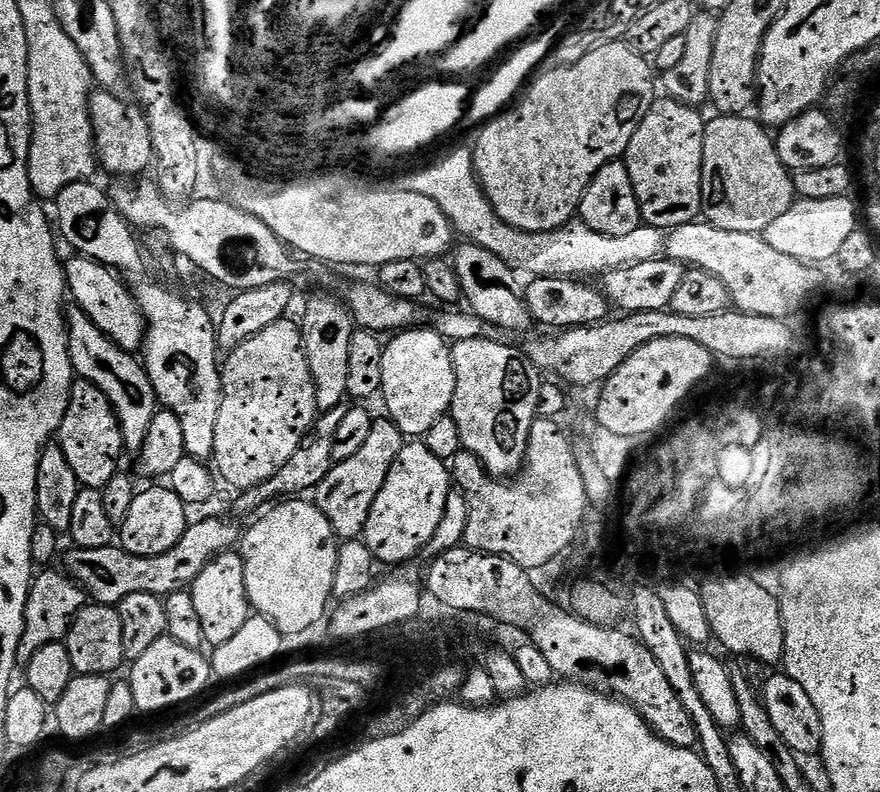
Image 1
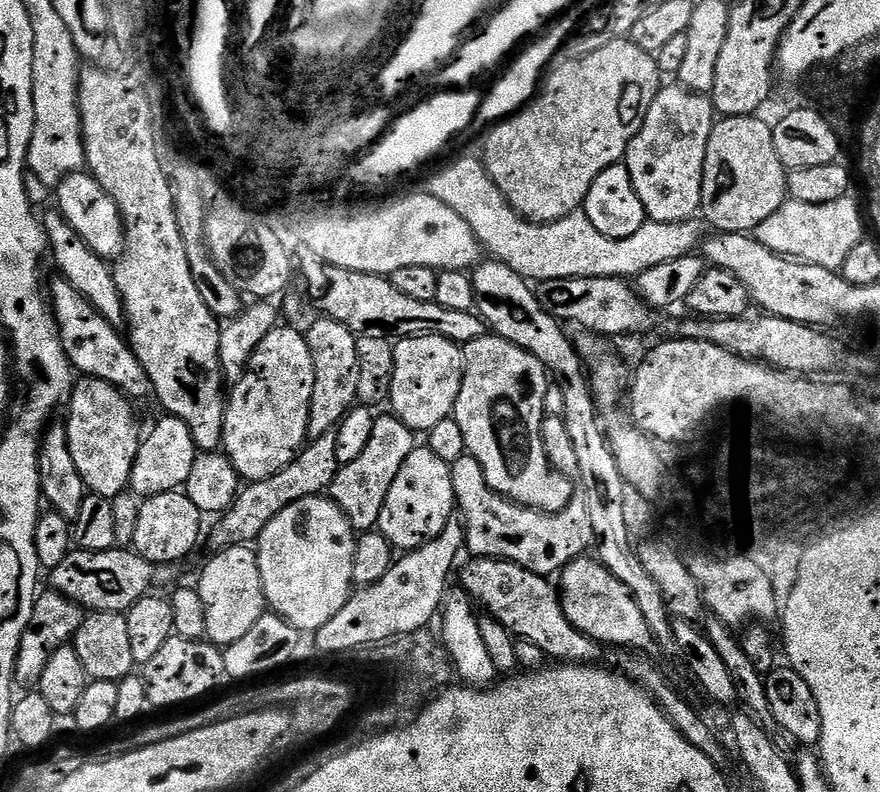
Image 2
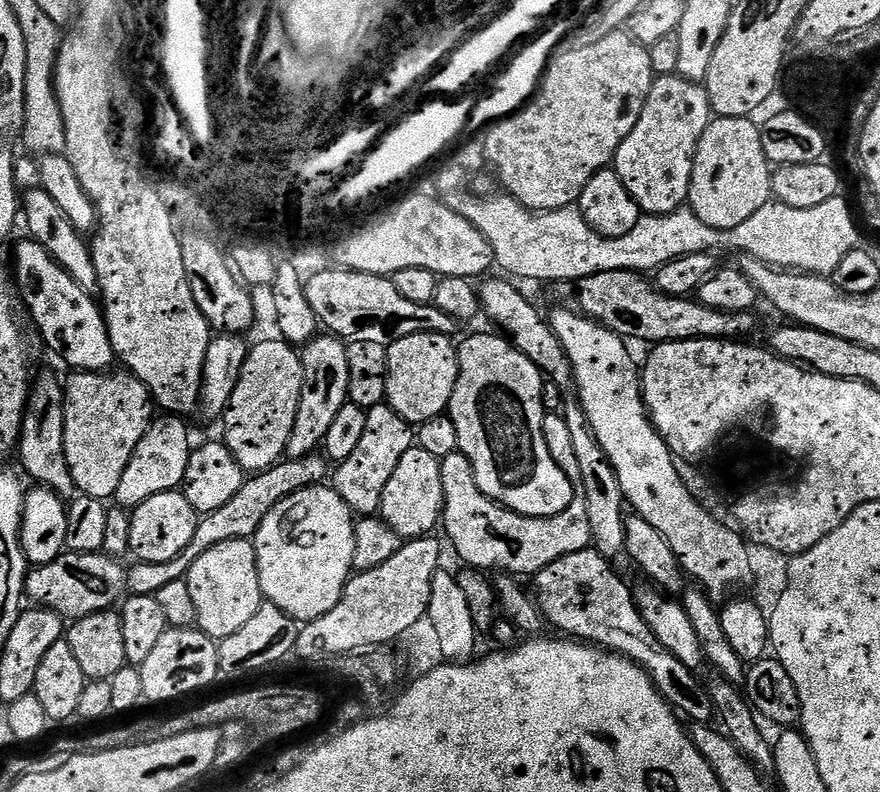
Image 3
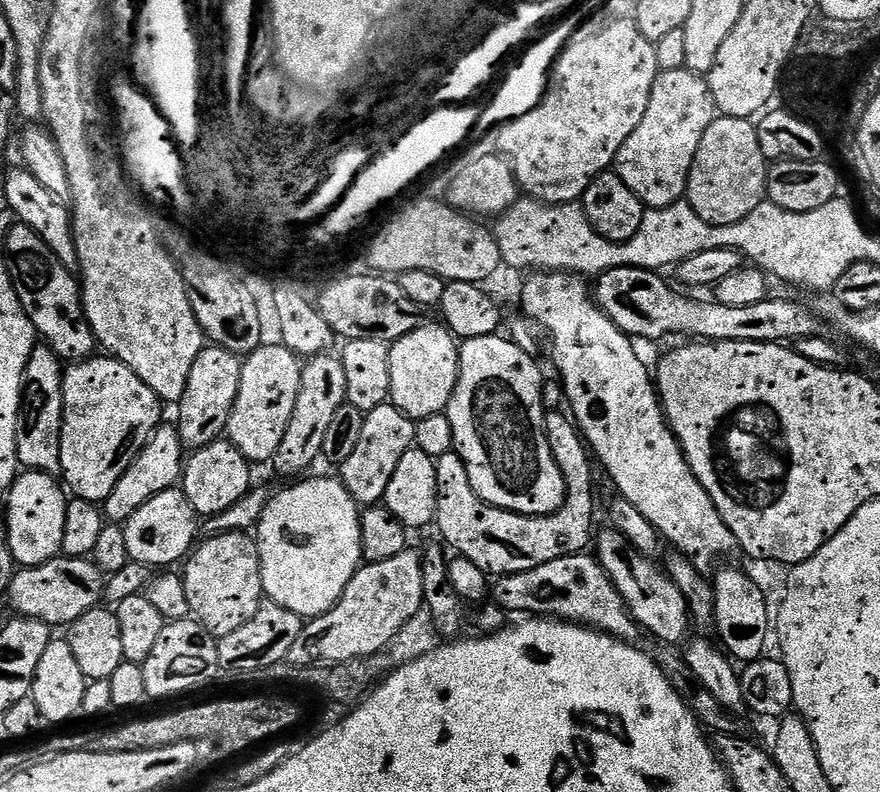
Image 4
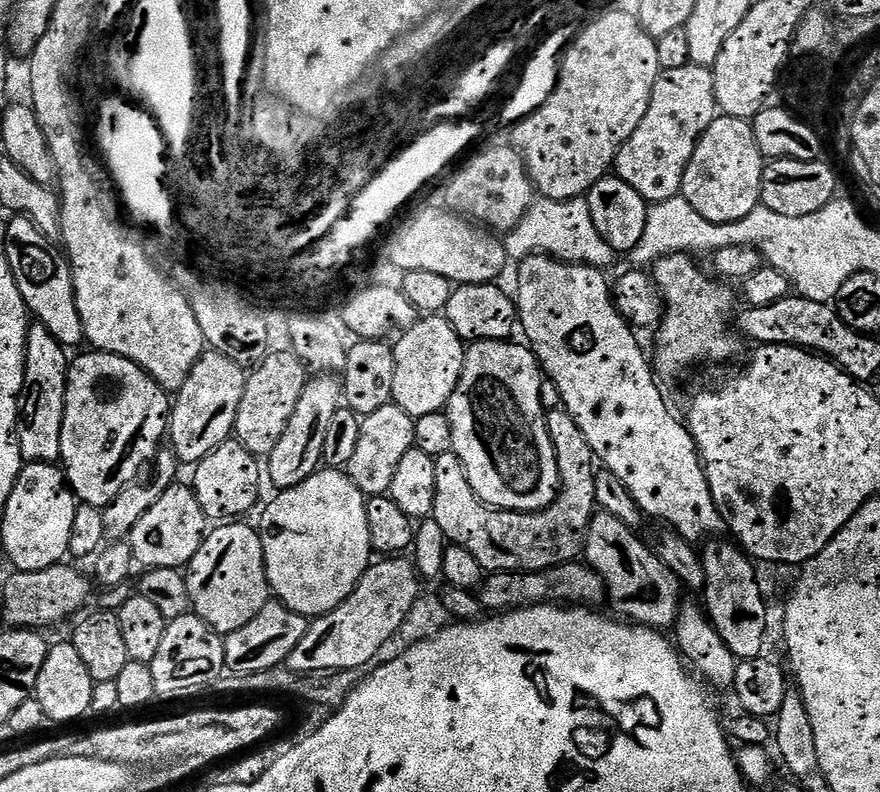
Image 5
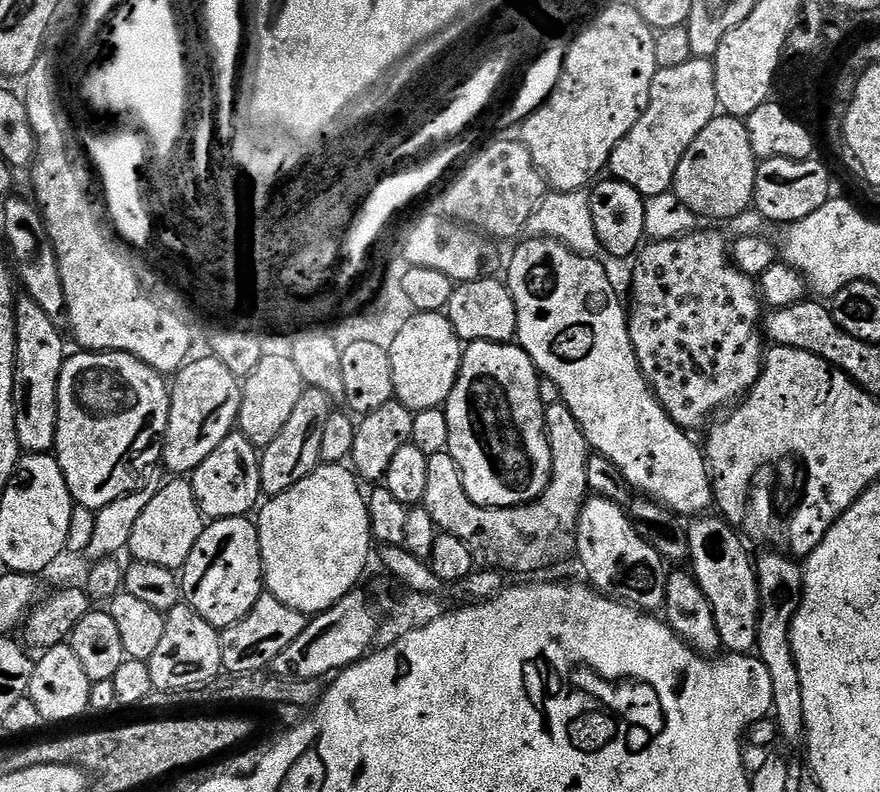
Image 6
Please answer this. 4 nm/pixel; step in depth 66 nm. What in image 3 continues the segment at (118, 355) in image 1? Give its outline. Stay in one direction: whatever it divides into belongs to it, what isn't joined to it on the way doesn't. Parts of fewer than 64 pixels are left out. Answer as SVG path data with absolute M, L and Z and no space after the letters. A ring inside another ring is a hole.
M23 239L16 244L14 288L22 304L24 299L45 346L54 355L61 356L69 364L69 369L81 372L111 369L116 352L112 349L101 305L94 299L93 293L82 290L82 286L78 286L78 282L74 282L62 266L58 266L58 262L38 241Z

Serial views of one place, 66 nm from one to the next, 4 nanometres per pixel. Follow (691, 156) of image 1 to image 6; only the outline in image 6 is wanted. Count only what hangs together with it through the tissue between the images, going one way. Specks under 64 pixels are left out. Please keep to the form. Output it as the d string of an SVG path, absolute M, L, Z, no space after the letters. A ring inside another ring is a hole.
M693 58L682 62L682 66L659 69L650 90L650 102L642 118L638 118L638 122L634 122L634 130L630 130L630 134L626 134L626 138L622 138L618 146L614 146L612 157L608 159L607 171L615 179L626 182L626 186L634 186L634 190L638 190L645 198L669 191L674 182L674 174L678 170L678 162L682 162L682 154L690 150L690 142L694 142L694 138L698 138L698 134L702 134L702 130L710 126L716 115L718 115L716 66L711 59Z

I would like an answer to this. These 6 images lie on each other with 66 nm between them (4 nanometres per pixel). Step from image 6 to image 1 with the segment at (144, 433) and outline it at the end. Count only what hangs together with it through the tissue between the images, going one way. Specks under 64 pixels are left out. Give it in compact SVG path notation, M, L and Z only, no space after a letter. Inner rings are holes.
M77 379L73 383L72 397L60 423L58 447L64 451L70 470L74 470L84 488L102 490L121 467L120 455L125 455L126 449L116 412L106 394L89 380Z

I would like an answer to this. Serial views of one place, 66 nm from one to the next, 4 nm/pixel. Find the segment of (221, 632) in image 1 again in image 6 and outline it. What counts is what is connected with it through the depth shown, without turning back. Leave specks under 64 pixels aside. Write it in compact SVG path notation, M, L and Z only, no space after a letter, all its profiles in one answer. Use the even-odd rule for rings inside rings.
M231 516L225 520L211 521L205 527L204 532L198 538L198 542L194 542L194 550L190 550L190 558L186 558L182 569L182 596L189 608L193 608L200 617L206 622L210 622L210 626L217 630L223 630L234 626L242 618L246 618L246 614L250 614L250 610L254 610L254 606L258 602L260 596L265 595L266 585L264 582L264 563L262 562L262 554L260 553L260 530L255 523L251 524L251 519L242 516Z

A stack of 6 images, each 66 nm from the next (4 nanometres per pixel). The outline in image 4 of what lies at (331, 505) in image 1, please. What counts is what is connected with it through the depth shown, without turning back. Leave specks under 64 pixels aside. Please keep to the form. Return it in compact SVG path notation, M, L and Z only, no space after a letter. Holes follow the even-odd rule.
M389 402L378 406L366 413L362 422L362 435L358 438L358 446L350 458L346 458L344 464L339 465L338 476L343 480L346 490L355 498L357 505L376 506L381 503L386 494L386 486L390 486L390 478L394 478L394 470L406 450L410 450L416 443L416 426L412 417L402 410L398 410L395 404Z

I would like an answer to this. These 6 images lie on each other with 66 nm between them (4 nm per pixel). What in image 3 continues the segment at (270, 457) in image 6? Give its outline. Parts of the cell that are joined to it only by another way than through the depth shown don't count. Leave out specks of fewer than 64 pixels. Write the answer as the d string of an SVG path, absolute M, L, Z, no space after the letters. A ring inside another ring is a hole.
M320 334L308 341L302 348L304 361L304 385L302 398L298 402L298 414L294 418L294 430L286 453L289 461L311 457L323 445L326 434L333 424L338 410L349 403L350 362L345 341L339 336Z

